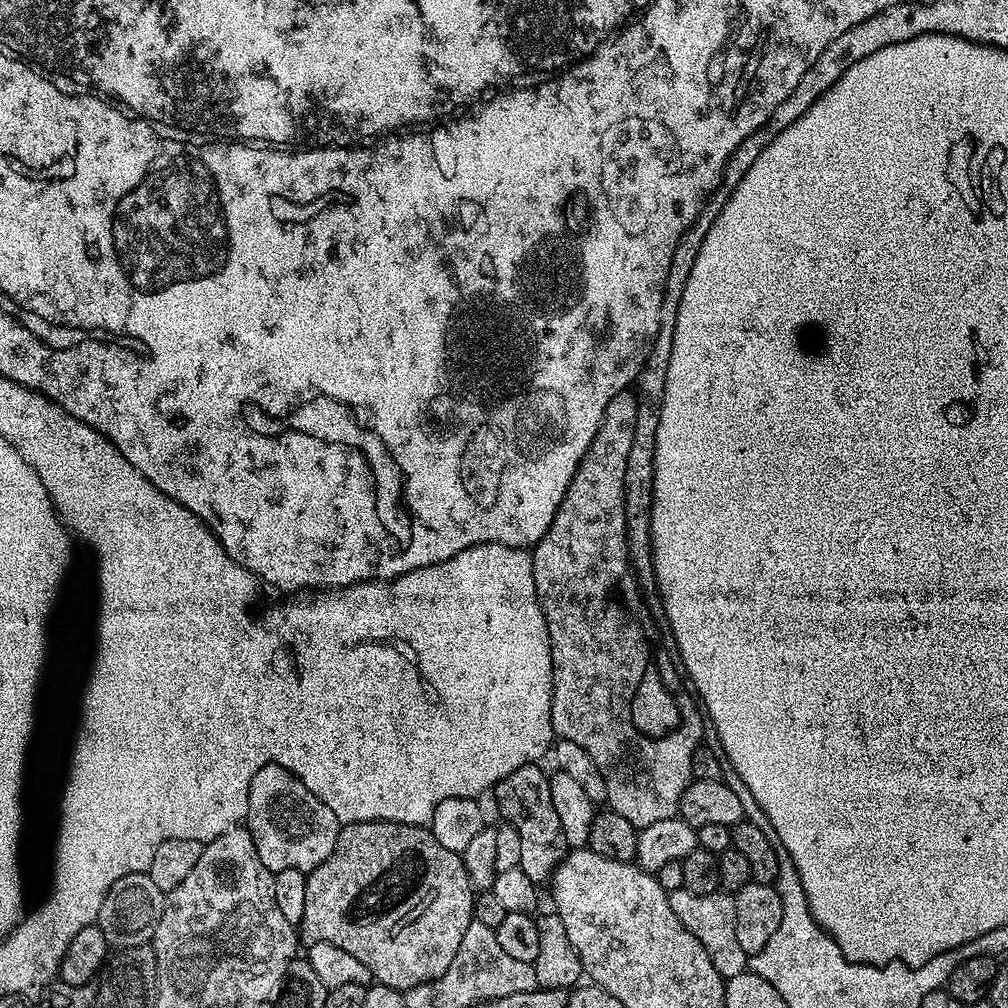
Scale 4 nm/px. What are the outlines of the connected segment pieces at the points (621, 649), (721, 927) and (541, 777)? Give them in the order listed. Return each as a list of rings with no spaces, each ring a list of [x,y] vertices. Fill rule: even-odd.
[[[629,390],[614,394],[614,398],[610,400],[610,406],[606,406],[598,434],[594,434],[594,442],[590,442],[590,450],[586,450],[586,454],[566,490],[566,498],[562,498],[562,502],[554,514],[554,522],[550,522],[546,534],[531,549],[531,553],[536,602],[540,605],[544,615],[552,647],[552,731],[559,739],[574,740],[584,747],[586,754],[590,754],[594,766],[598,766],[598,770],[606,782],[607,807],[621,815],[622,818],[626,818],[627,822],[632,823],[639,830],[650,826],[650,822],[662,822],[662,818],[670,818],[679,813],[682,794],[686,790],[686,786],[693,781],[692,759],[695,752],[702,747],[703,740],[700,739],[704,736],[706,720],[702,715],[702,708],[697,697],[690,691],[689,685],[682,679],[681,673],[679,671],[677,671],[678,673],[671,672],[673,657],[670,652],[670,657],[668,657],[667,650],[660,645],[656,624],[652,621],[651,614],[648,613],[648,604],[644,601],[643,594],[640,593],[639,582],[636,581],[637,569],[633,567],[632,559],[628,557],[626,462],[630,459],[630,445],[634,442],[634,426],[637,422],[638,401],[635,391]]]
[[[684,887],[668,893],[670,910],[678,914],[678,922],[698,938],[702,950],[714,962],[714,970],[725,978],[734,974],[742,974],[749,967],[749,953],[742,950],[738,942],[738,930],[736,929],[736,919],[734,918],[734,899],[729,893],[721,890],[714,894],[694,894]]]
[[[539,763],[524,764],[514,774],[506,774],[496,783],[494,795],[496,795],[496,808],[500,811],[500,820],[505,824],[514,826],[518,830],[518,839],[522,841],[522,862],[520,869],[524,871],[537,886],[544,886],[551,881],[556,867],[564,861],[570,849],[566,842],[566,834],[562,834],[562,822],[558,822],[558,813],[554,811],[554,802],[550,795],[549,773],[540,769]]]

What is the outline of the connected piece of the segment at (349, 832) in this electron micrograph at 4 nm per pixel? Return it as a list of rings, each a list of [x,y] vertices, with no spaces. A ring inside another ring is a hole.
[[[375,820],[374,822],[358,822],[345,824],[338,834],[338,842],[334,842],[334,850],[326,862],[322,862],[312,872],[307,873],[306,908],[302,913],[302,922],[298,926],[301,937],[305,936],[308,944],[318,942],[334,942],[334,946],[342,946],[346,954],[354,954],[366,970],[370,970],[376,984],[385,984],[387,988],[394,988],[403,994],[408,989],[425,984],[431,980],[442,978],[446,970],[450,970],[450,962],[454,962],[454,954],[458,954],[458,946],[462,946],[462,937],[466,935],[466,926],[474,919],[472,905],[474,903],[474,889],[470,878],[466,874],[464,857],[454,850],[446,850],[446,846],[438,843],[438,838],[427,828],[418,824],[399,824],[389,820]]]

